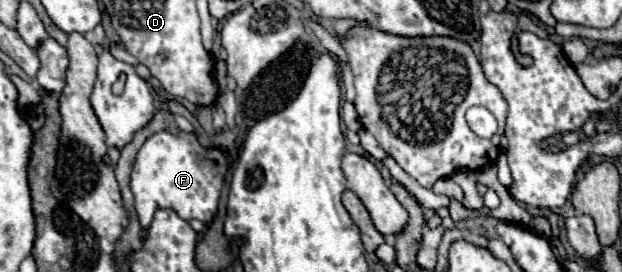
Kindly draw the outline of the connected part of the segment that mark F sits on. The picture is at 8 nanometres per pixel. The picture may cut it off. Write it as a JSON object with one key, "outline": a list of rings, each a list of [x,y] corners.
{"outline":[[[180,130],[178,134],[152,134],[136,154],[130,182],[142,232],[150,228],[152,216],[160,208],[172,208],[184,220],[198,218],[200,222],[210,224],[218,210],[220,190],[230,168],[230,158],[230,150],[204,148],[198,142],[196,134],[188,134],[184,130]]]}

